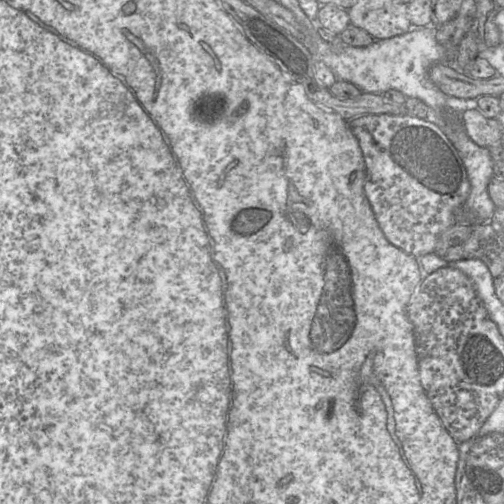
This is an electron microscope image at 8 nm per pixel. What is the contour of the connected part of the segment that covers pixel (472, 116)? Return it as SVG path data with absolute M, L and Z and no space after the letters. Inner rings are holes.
M468 109L461 114L463 128L480 147L501 142L501 127L497 119L485 117L479 109Z

